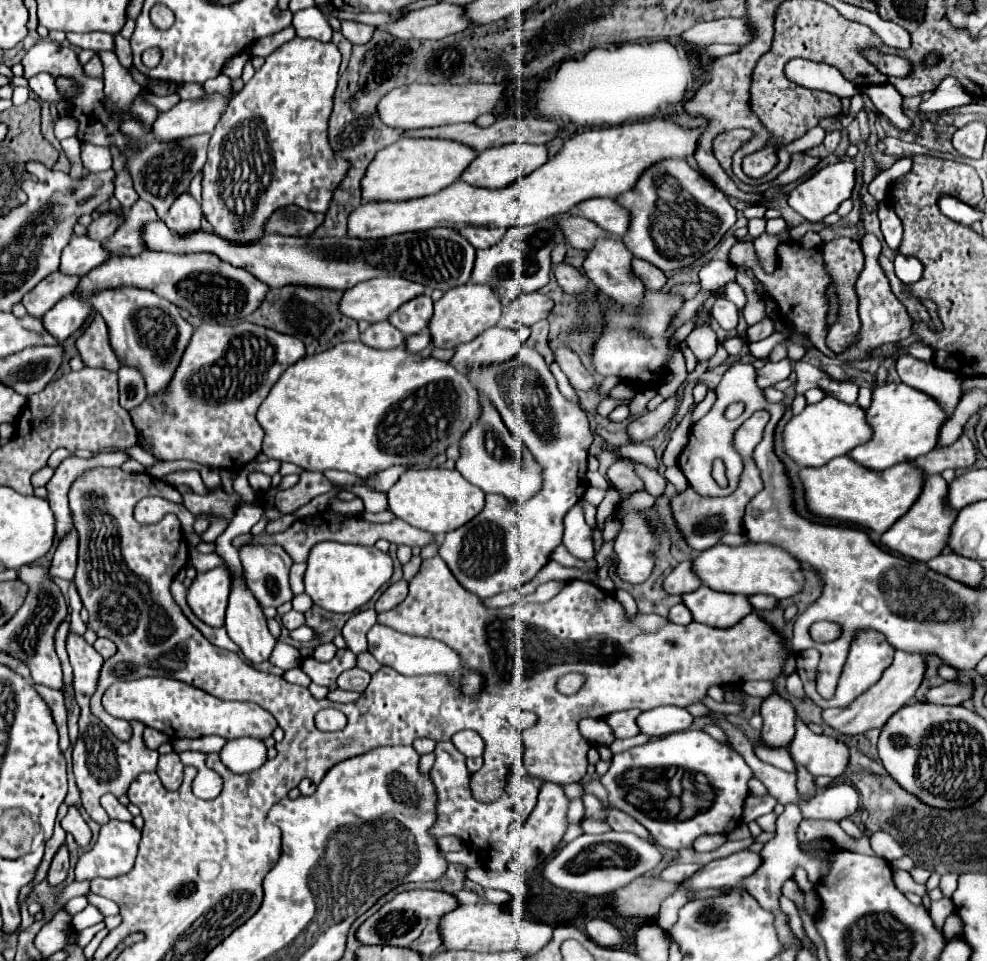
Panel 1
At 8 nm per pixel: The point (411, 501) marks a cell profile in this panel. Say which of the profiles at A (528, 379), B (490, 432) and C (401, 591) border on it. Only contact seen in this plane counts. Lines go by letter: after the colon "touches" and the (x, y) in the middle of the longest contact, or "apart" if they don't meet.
A: touches (471, 519)
B: touches (469, 481)
C: apart

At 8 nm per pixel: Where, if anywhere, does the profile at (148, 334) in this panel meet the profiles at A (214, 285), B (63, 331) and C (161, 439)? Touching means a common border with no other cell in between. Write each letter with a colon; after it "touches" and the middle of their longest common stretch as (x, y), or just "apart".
A: touches (136, 288)
B: touches (91, 305)
C: touches (177, 364)

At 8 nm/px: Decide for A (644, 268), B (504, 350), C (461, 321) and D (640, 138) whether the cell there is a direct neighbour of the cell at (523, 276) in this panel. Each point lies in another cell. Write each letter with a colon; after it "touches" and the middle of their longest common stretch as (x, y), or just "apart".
A: apart
B: apart
C: touches (492, 289)
D: touches (541, 220)

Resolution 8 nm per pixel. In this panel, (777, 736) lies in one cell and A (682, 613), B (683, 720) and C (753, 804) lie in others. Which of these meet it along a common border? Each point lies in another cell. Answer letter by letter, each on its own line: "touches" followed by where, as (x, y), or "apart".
A: apart
B: apart
C: apart

